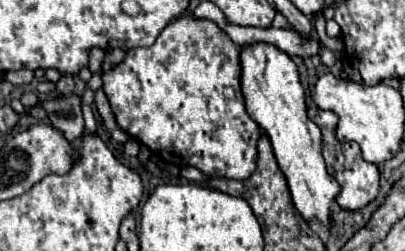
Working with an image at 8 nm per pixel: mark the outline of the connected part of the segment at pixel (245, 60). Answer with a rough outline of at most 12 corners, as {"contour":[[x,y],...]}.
{"contour":[[240,48],[250,118],[268,134],[298,214],[330,228],[340,184],[306,114],[298,66]]}

